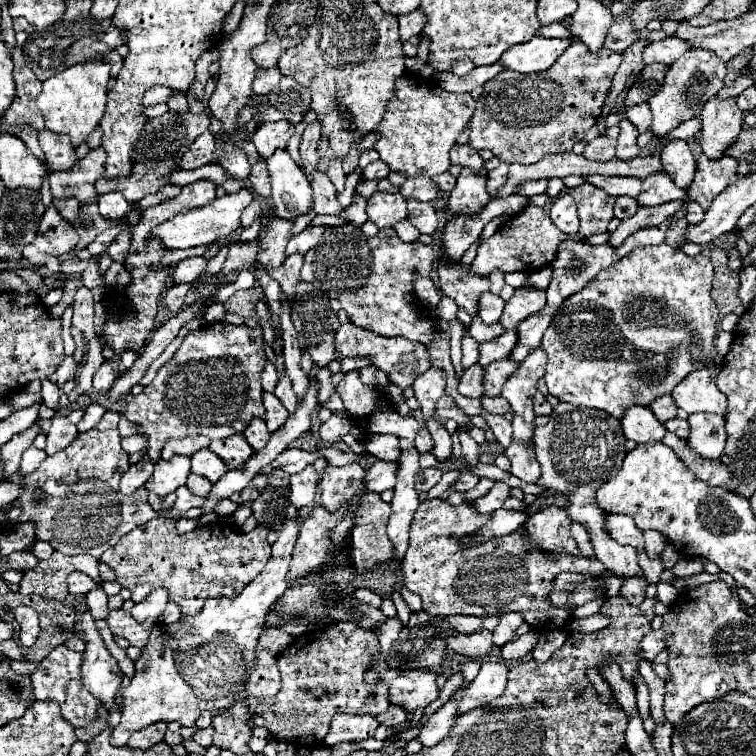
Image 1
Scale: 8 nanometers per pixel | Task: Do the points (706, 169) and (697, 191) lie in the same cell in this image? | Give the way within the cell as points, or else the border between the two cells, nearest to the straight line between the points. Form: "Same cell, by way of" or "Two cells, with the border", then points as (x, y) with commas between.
Same cell, by way of (706, 184)

